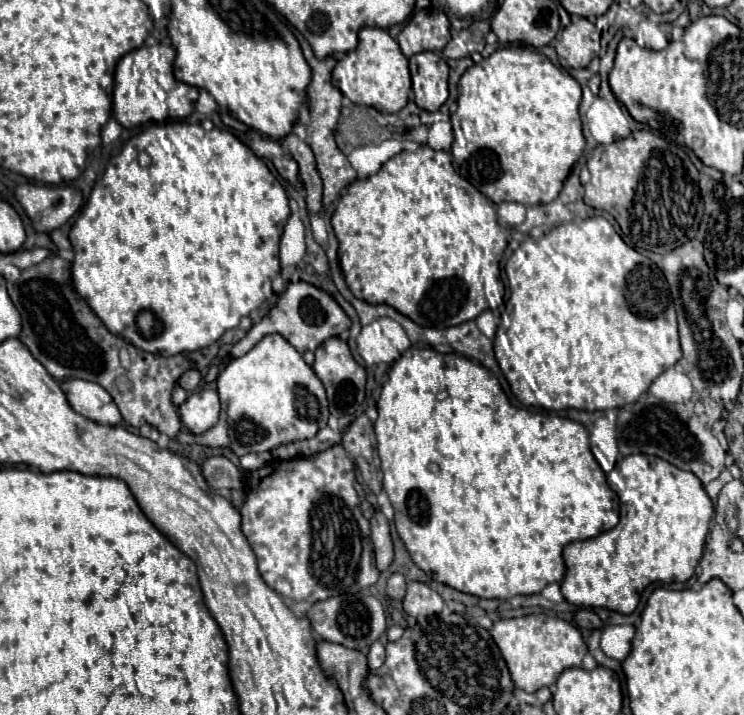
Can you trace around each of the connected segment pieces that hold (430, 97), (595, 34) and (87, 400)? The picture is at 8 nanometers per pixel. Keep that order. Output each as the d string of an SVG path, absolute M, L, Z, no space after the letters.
M434 52L414 54L410 56L410 74L414 102L428 112L436 112L448 98L446 62Z
M571 16L571 24L568 28L564 28L562 38L556 46L558 52L559 65L565 69L586 68L590 64L592 58L599 56L601 34L590 20L578 16Z
M68 378L66 382L60 382L60 388L66 394L70 406L78 414L82 414L98 424L122 422L122 416L114 404L114 400L96 382L82 382L82 378Z

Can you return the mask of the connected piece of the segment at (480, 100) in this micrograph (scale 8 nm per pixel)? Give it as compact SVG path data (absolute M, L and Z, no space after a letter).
M510 46L496 50L480 64L468 68L460 78L458 106L450 118L454 134L451 146L454 169L494 204L510 200L524 206L552 202L586 146L578 116L580 98L580 84L566 70L556 68L546 56L532 48Z

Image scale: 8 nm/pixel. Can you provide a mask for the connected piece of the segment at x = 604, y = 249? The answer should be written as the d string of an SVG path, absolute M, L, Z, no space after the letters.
M586 218L582 222L568 222L552 228L548 234L540 238L528 238L520 244L520 248L508 258L505 266L505 273L509 281L509 289L512 296L505 303L504 313L501 315L501 322L496 331L493 341L494 352L500 370L504 372L512 394L524 404L524 406L536 406L536 408L546 408L546 410L566 410L566 408L576 408L576 410L612 410L620 408L624 404L636 402L648 386L670 366L674 366L682 358L680 342L678 342L678 322L676 322L676 310L674 306L668 304L668 282L662 274L662 270L646 256L638 254L634 248L630 248L614 230L614 226L602 218Z

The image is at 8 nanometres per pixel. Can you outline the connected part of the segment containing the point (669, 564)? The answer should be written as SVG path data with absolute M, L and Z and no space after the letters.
M646 454L626 456L616 462L614 470L608 474L608 486L620 498L620 522L612 530L606 530L594 538L570 542L564 548L566 576L560 586L564 598L574 606L608 608L620 614L632 614L638 606L642 590L648 584L686 582L694 576L694 570L704 552L704 542L710 528L710 520L714 516L714 506L694 472L680 470L662 458Z

